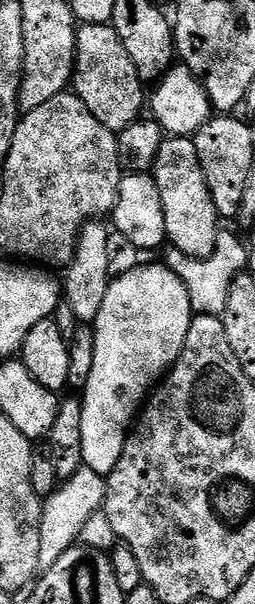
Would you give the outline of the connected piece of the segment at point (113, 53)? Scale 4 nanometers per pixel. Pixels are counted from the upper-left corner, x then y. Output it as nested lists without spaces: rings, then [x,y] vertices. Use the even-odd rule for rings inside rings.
[[[81,25],[76,32],[76,66],[72,69],[71,89],[90,108],[94,120],[113,132],[130,128],[141,121],[146,110],[146,86],[140,81],[138,68],[126,52],[126,44],[111,25]]]

